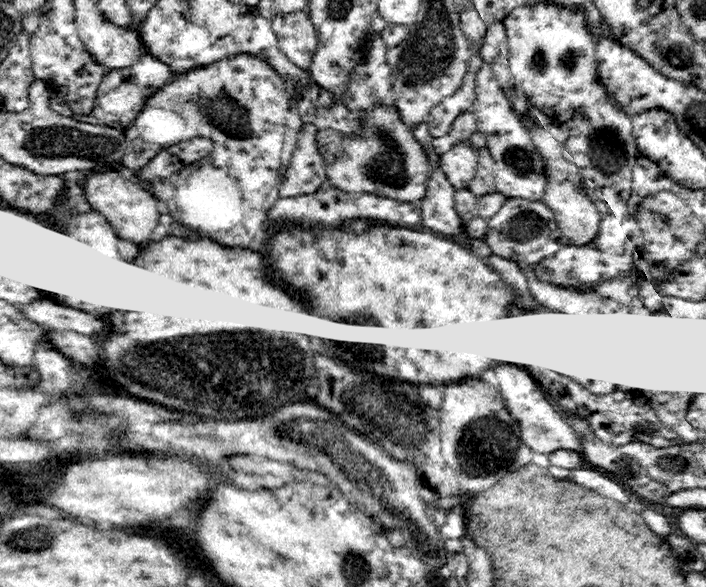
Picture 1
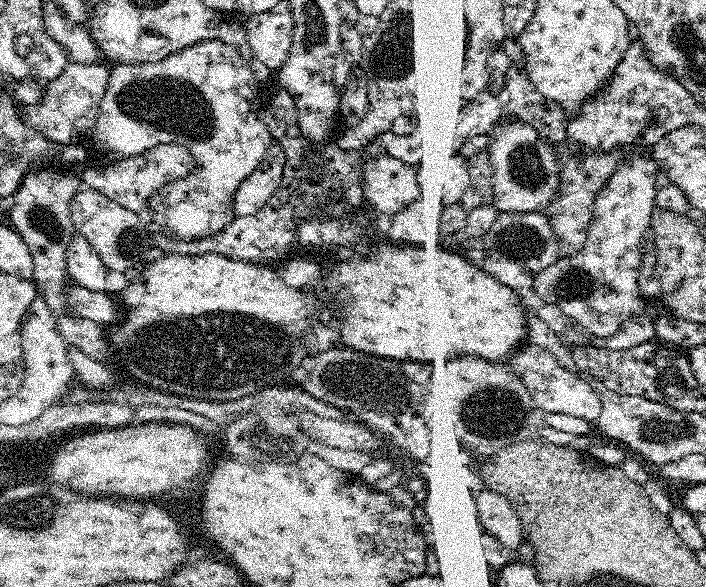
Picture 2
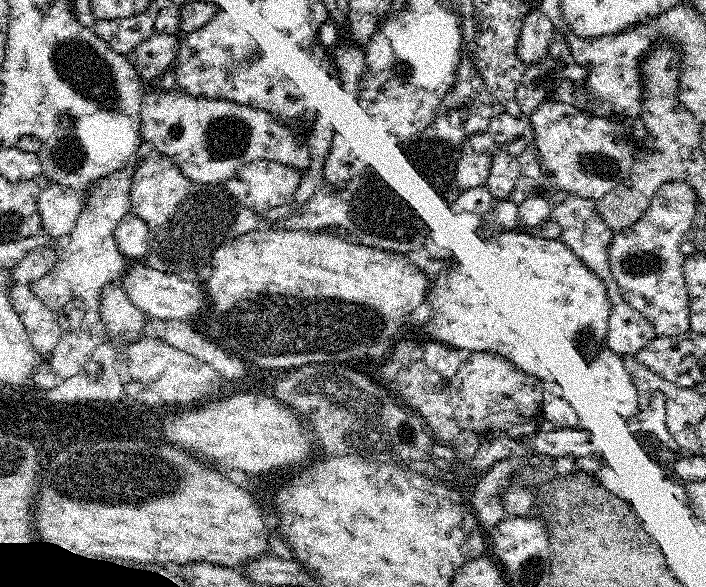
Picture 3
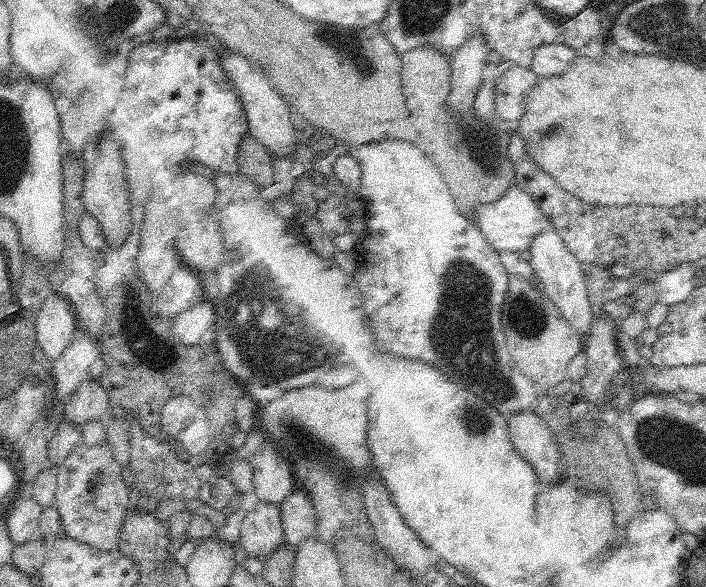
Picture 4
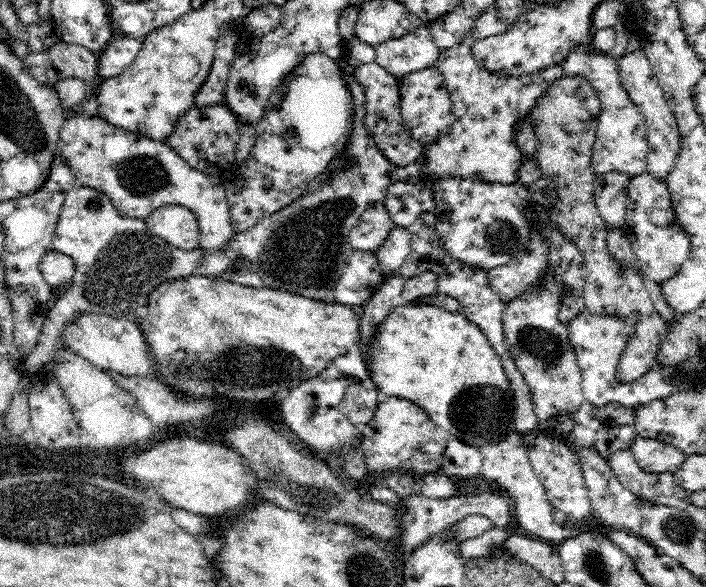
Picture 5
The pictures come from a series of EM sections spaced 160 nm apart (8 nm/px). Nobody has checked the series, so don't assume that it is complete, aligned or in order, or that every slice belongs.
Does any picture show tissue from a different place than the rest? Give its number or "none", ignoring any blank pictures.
4

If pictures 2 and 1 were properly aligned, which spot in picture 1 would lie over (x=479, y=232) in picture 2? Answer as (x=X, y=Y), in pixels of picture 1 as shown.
(x=485, y=225)

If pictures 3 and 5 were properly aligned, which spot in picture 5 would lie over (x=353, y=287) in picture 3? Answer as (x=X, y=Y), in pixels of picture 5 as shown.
(x=270, y=330)

